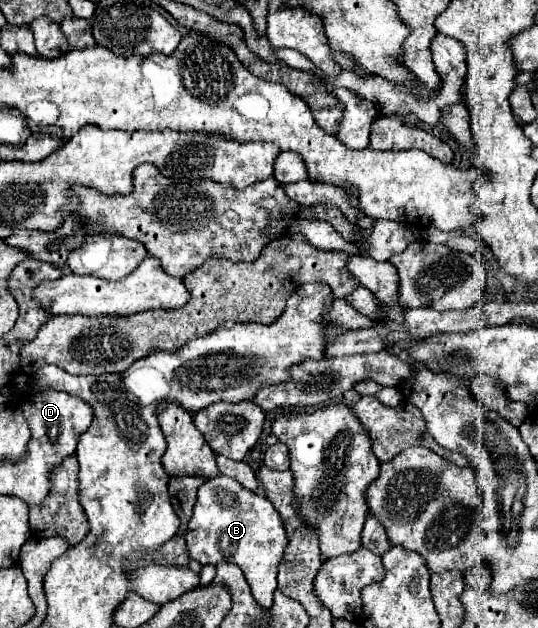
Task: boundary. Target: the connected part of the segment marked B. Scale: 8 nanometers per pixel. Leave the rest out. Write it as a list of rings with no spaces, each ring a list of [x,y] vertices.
[[[219,474],[207,480],[199,488],[185,542],[191,560],[201,564],[237,564],[249,582],[257,604],[265,610],[273,606],[273,592],[277,590],[277,568],[287,546],[287,534],[277,510],[267,498],[245,490],[229,476]]]

